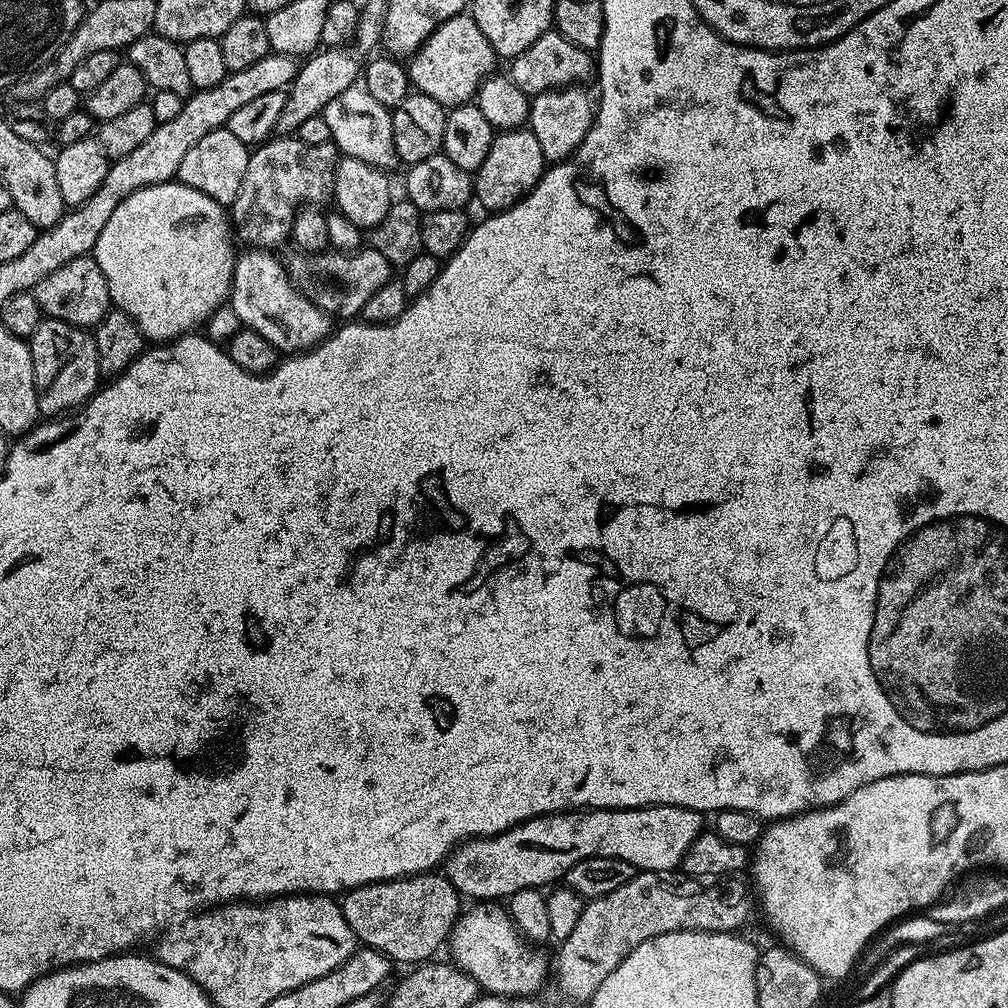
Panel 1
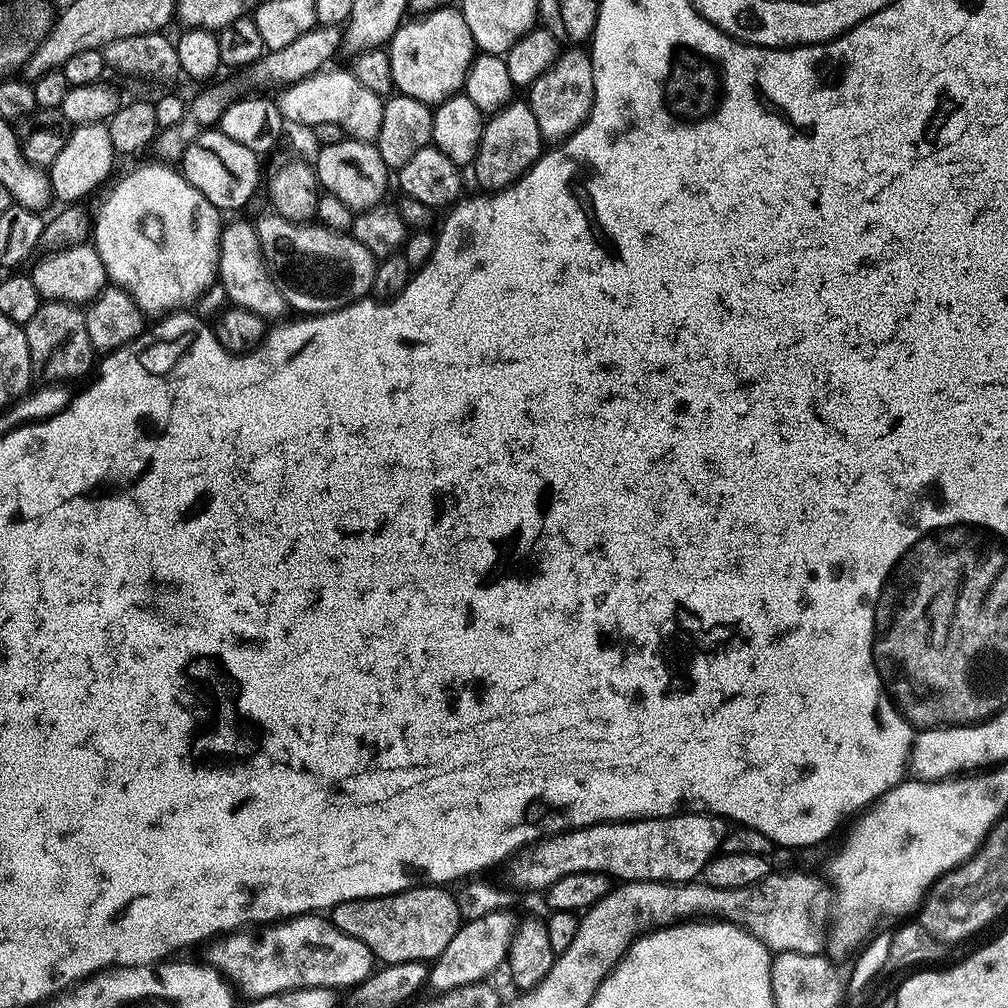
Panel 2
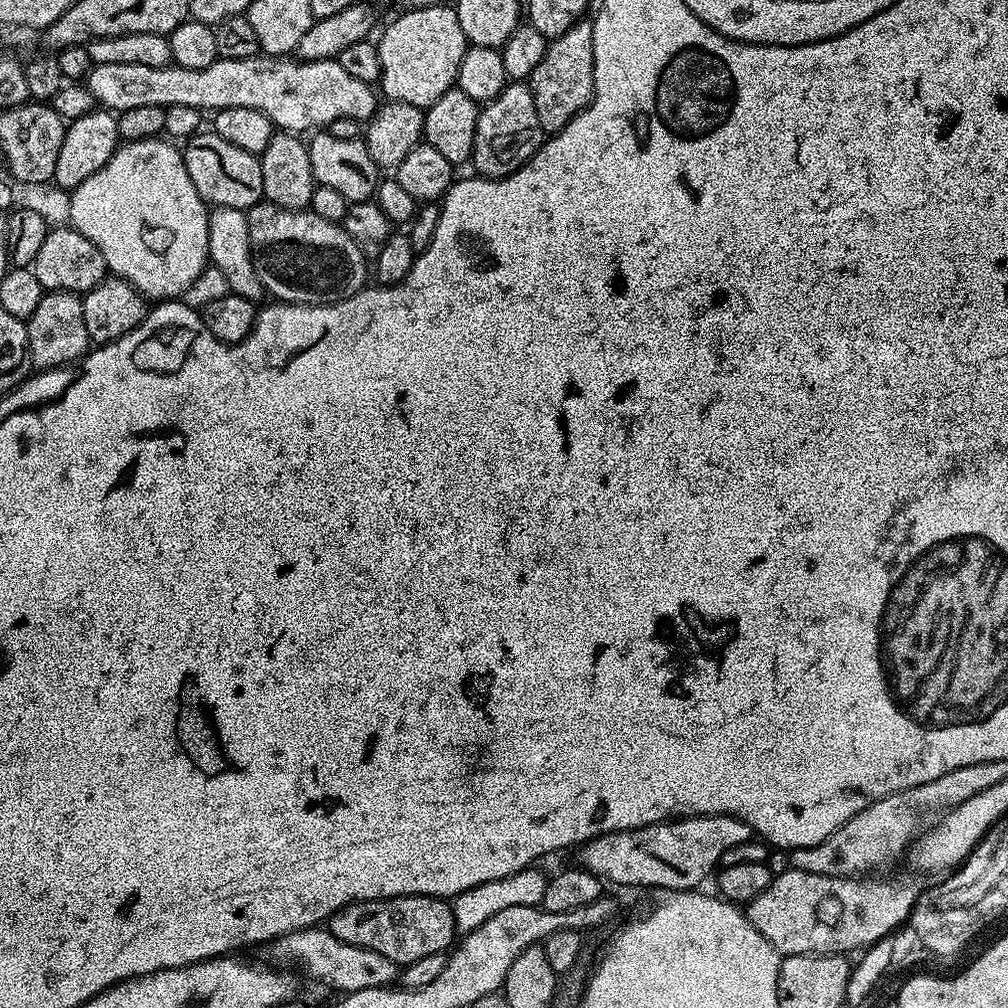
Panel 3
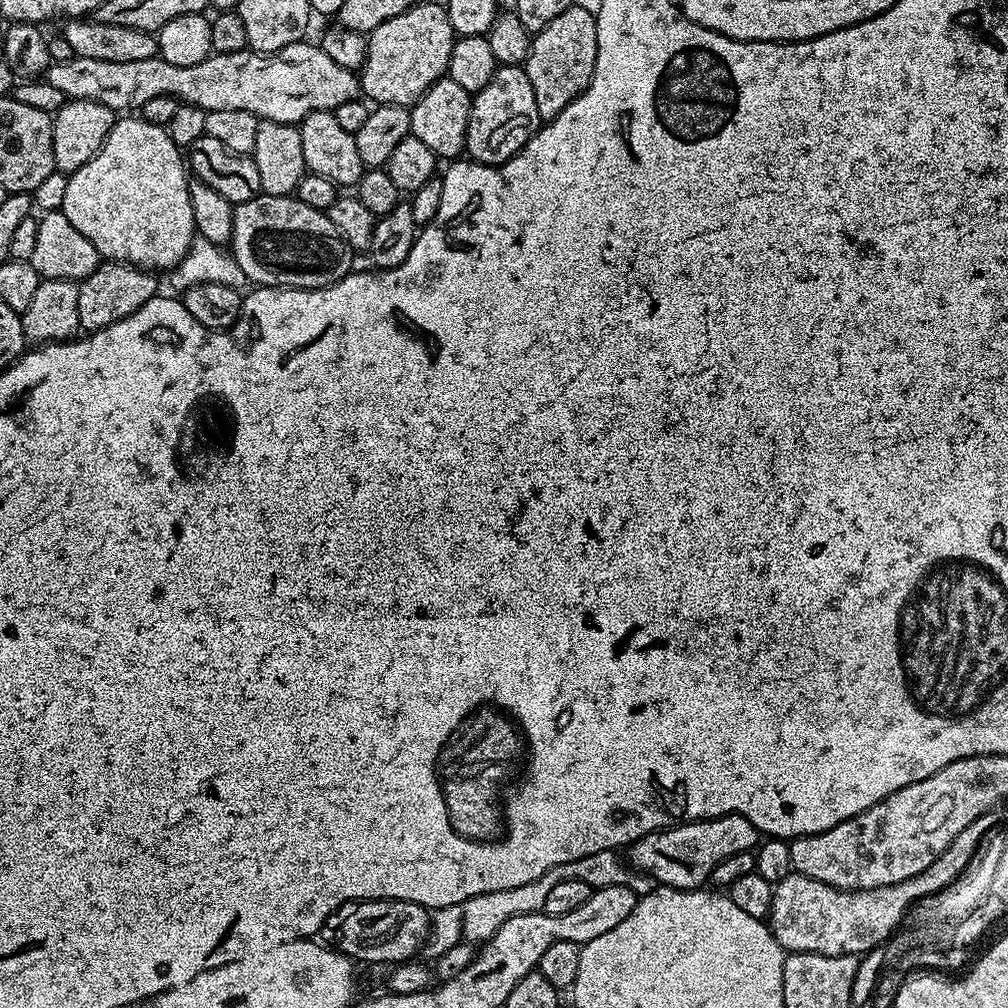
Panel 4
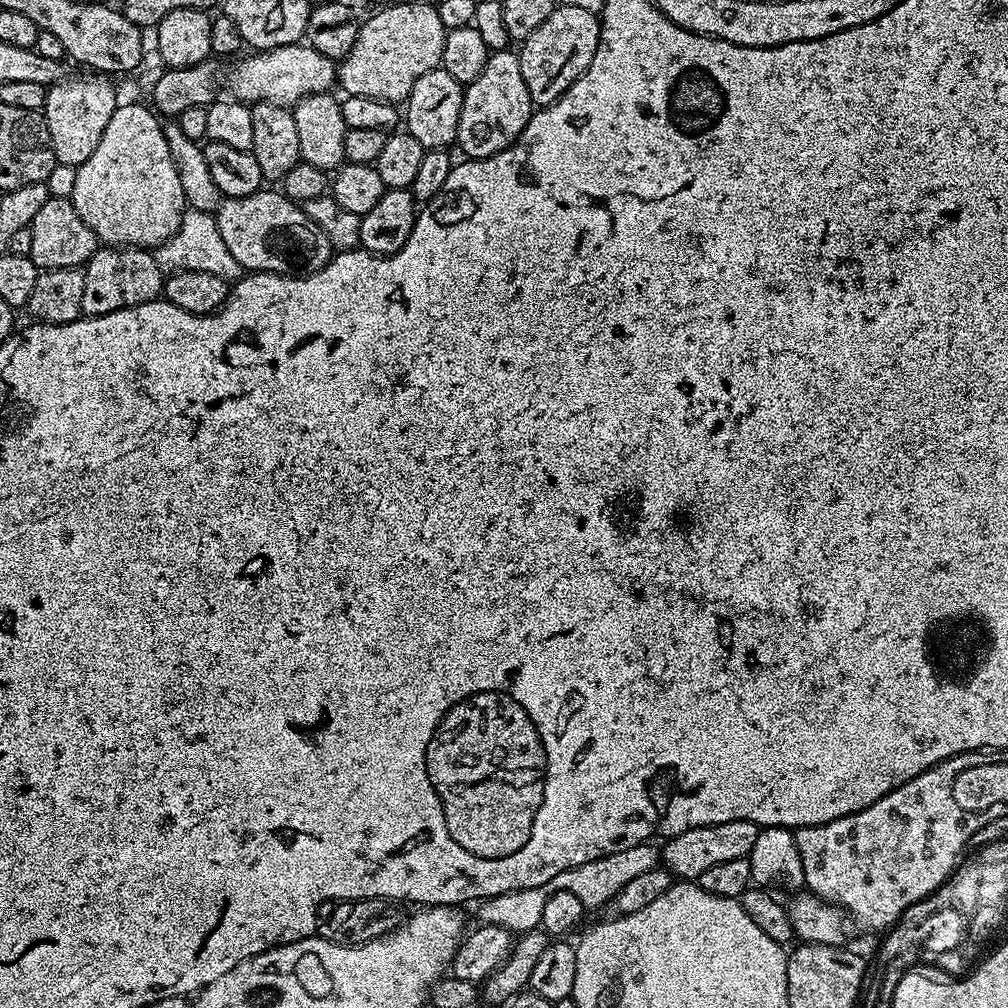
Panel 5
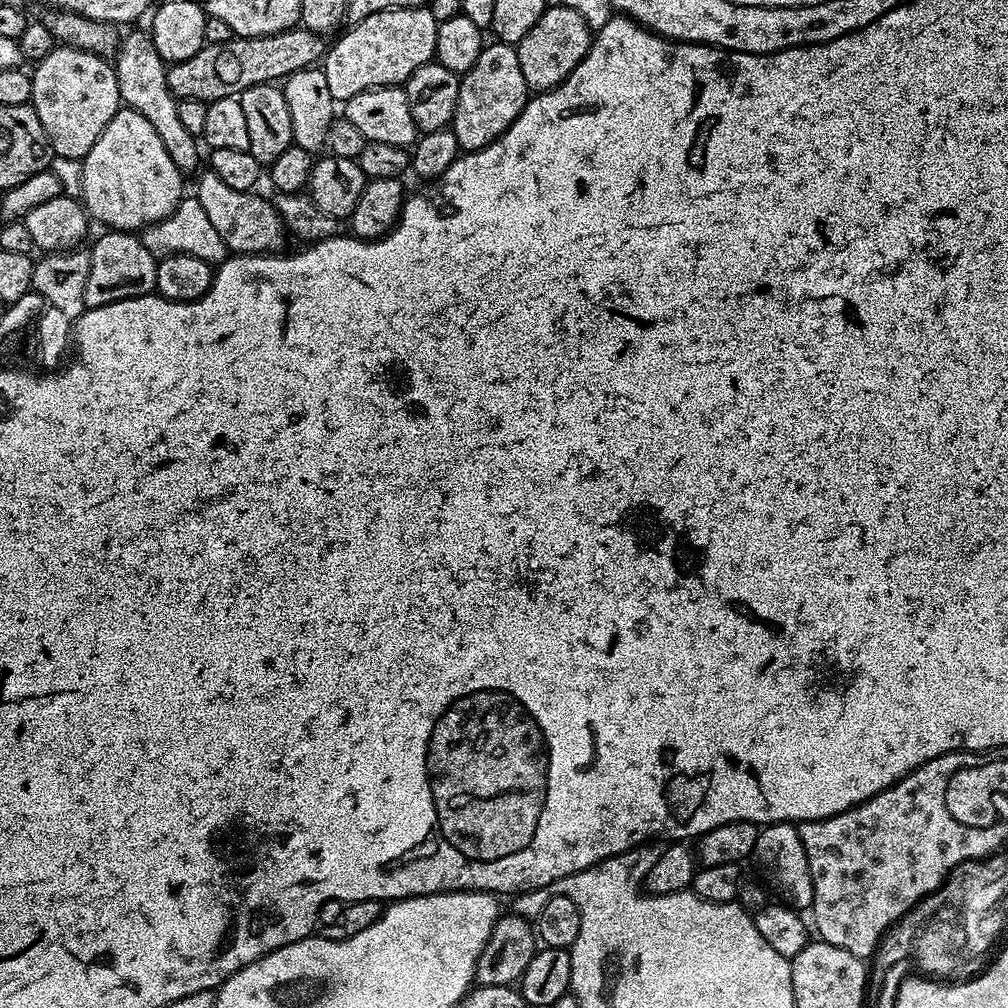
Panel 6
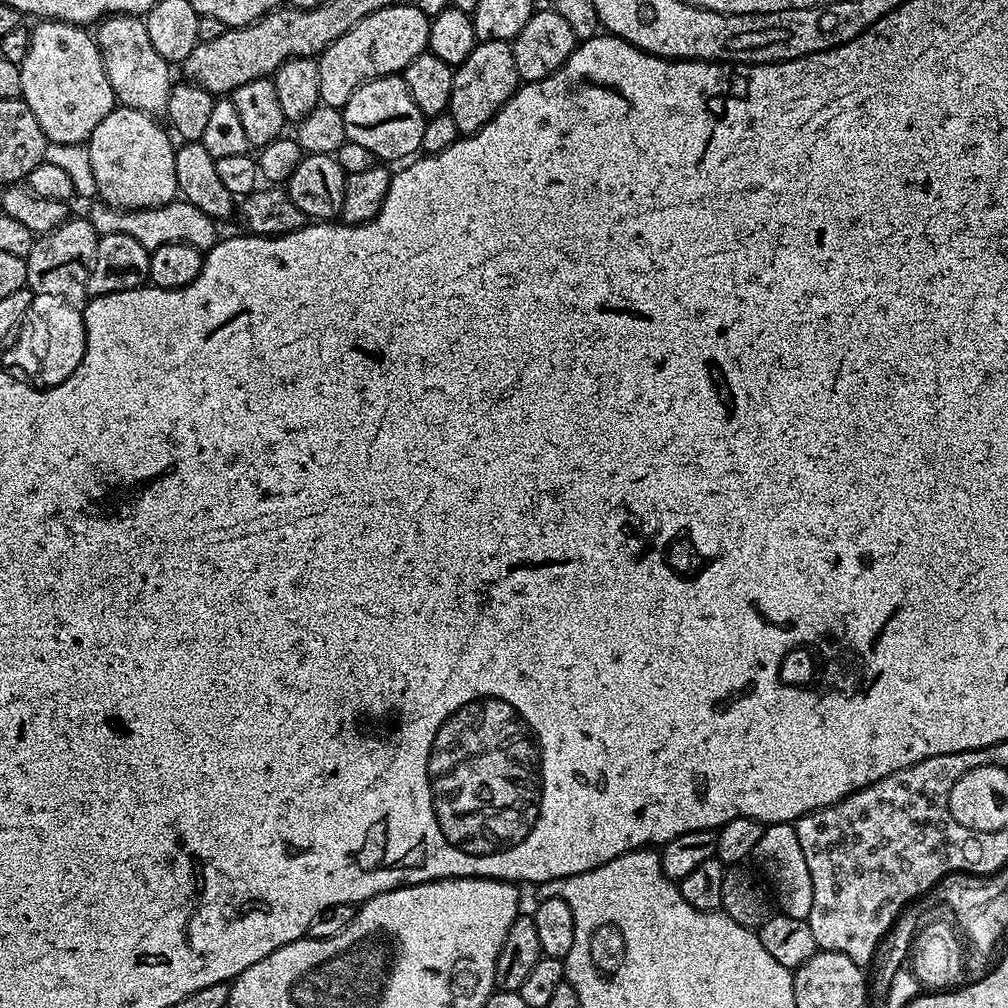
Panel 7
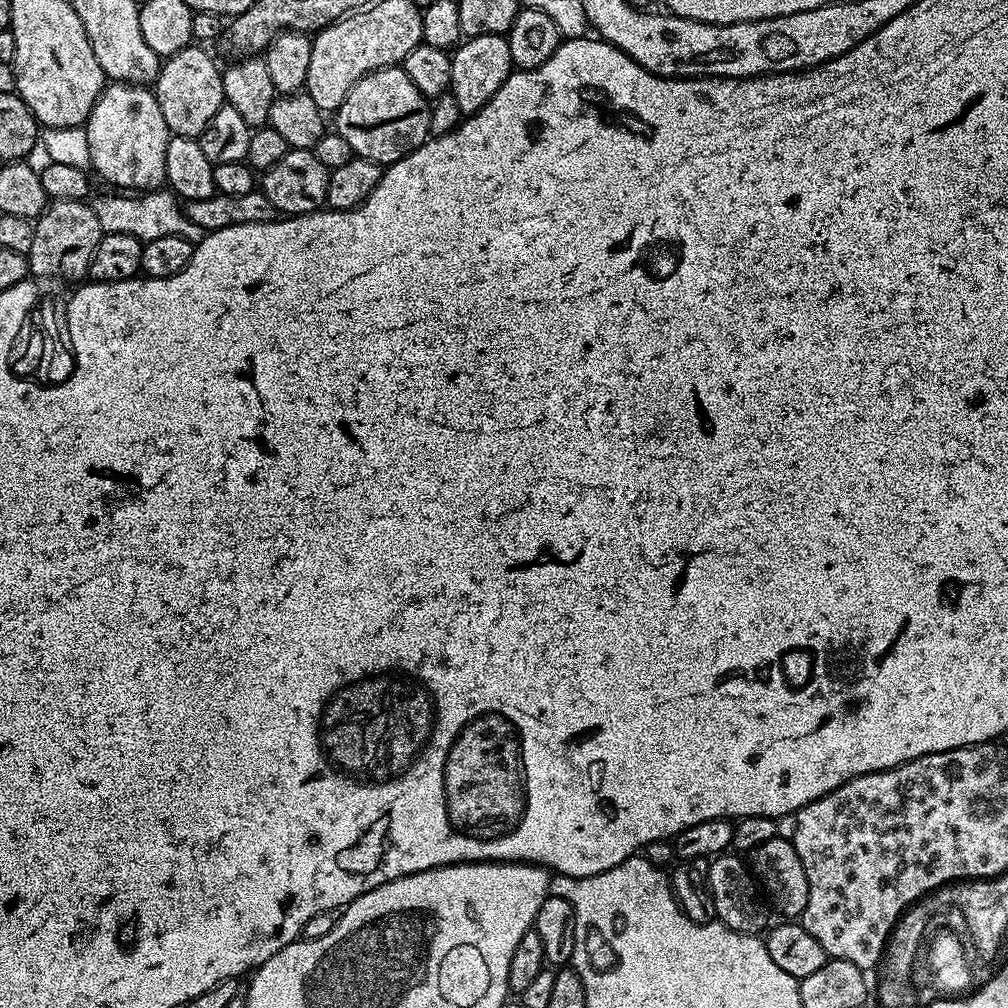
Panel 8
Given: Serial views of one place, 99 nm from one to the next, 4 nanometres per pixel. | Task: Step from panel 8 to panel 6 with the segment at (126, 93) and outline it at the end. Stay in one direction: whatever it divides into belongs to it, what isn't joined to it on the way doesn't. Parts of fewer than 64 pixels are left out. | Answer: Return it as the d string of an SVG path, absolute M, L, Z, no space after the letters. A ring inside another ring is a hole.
M127 106L110 118L82 163L82 203L89 217L108 230L139 233L174 214L186 196L185 177L166 154L162 138L142 114Z

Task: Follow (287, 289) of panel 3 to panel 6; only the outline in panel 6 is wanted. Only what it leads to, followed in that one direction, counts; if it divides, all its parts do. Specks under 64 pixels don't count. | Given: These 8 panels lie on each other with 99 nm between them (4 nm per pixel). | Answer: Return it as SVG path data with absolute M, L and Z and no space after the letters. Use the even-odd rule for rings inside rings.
M210 170L201 171L196 178L194 196L202 204L203 210L206 210L211 225L218 230L229 253L258 256L276 254L283 249L280 247L286 241L284 223L271 199L263 200L256 196L255 191L230 190L230 186L226 186L226 182L222 182L222 178L218 178L218 174Z

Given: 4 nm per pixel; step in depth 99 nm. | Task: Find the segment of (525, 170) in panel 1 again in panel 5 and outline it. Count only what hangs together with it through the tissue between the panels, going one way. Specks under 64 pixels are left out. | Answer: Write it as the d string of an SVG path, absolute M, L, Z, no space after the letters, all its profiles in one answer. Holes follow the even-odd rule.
M512 50L492 52L482 74L478 74L478 78L474 78L474 82L467 84L464 89L462 114L458 114L456 144L470 160L498 154L520 138L533 111L530 90L526 90L526 82L522 79L519 55Z

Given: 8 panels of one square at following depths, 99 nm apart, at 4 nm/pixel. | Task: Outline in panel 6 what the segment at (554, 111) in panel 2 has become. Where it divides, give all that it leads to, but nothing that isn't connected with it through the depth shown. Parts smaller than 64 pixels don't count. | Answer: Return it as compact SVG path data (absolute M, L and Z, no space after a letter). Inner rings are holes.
M549 6L542 18L534 22L530 34L526 34L526 38L522 38L522 42L515 45L518 63L522 66L522 78L526 78L529 89L539 94L551 92L561 84L576 69L578 62L586 58L593 35L593 29L586 26L586 18L582 18L578 10L570 10L566 6Z

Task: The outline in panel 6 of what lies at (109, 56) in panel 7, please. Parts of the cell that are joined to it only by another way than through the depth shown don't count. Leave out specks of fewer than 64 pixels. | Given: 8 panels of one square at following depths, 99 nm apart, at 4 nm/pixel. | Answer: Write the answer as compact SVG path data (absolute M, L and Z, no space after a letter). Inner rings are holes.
M147 31L132 32L129 36L127 33L121 39L120 49L116 51L114 67L121 101L133 112L142 114L142 118L146 118L150 126L154 126L158 138L162 138L166 154L170 154L174 166L178 166L182 174L189 174L188 172L192 171L195 173L201 167L199 164L202 144L198 137L190 134L190 130L186 130L186 126L182 126L182 121L178 119L178 101L168 85L166 62L158 54L151 35Z

